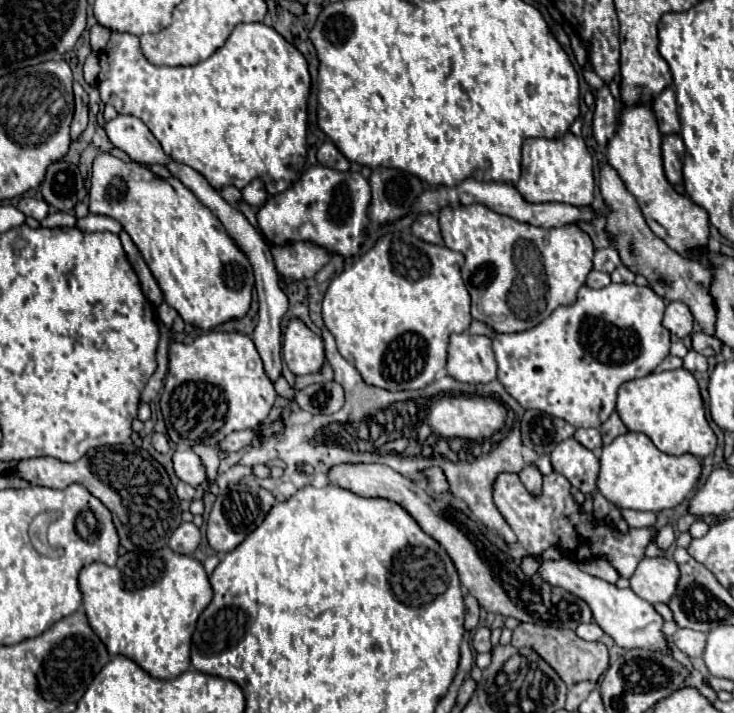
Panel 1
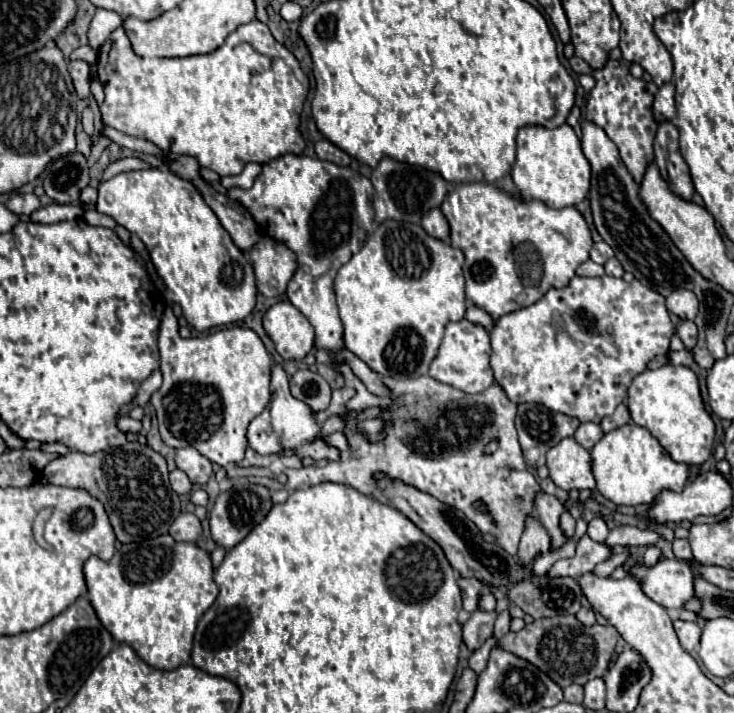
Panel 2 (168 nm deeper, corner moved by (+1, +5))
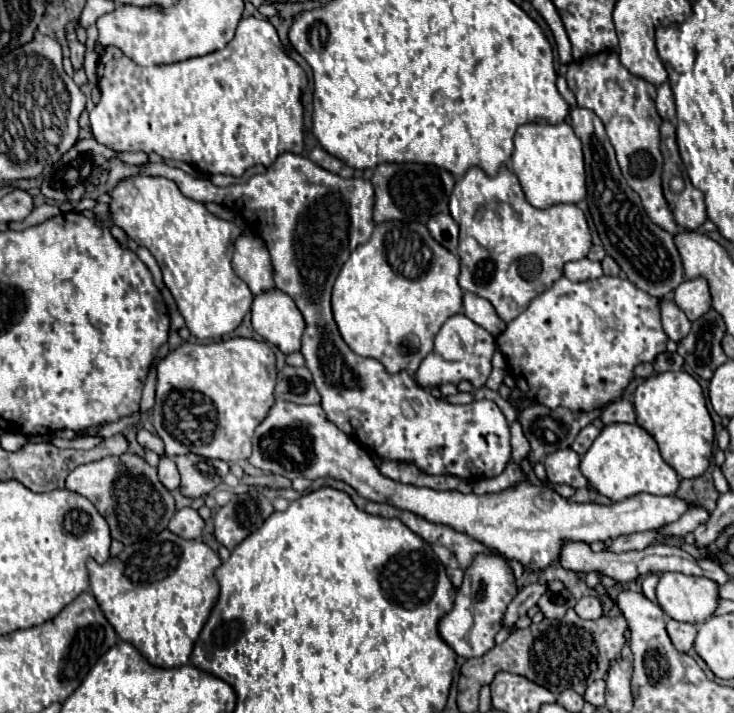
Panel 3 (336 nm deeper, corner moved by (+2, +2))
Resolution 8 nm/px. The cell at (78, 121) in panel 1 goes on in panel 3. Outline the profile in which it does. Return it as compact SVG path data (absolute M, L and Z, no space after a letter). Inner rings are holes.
M70 23L68 25L68 41L70 41L70 59L72 59L72 65L74 69L82 69L82 63L84 63L84 55L86 55L86 47L82 43L76 41L76 33L74 33L74 25L76 23Z

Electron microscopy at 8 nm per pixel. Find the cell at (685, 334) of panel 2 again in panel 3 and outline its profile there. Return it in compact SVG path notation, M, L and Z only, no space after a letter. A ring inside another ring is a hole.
M660 299L660 311L662 311L662 327L666 335L672 341L680 343L690 333L688 317L672 301L666 301L666 299Z

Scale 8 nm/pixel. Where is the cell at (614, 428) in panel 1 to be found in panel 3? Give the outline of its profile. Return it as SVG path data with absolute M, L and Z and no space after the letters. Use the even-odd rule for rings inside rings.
M622 399L622 401L616 401L616 403L608 405L604 409L600 421L604 425L612 425L612 423L634 423L636 415L634 415L634 407L632 407L630 399Z

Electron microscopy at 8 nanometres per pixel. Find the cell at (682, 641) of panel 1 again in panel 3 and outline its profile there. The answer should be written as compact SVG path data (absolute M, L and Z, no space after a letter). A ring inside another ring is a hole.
M668 619L666 629L668 629L668 635L670 635L670 639L672 639L672 643L678 651L688 653L694 647L694 641L696 641L696 635L698 635L698 629L694 625Z

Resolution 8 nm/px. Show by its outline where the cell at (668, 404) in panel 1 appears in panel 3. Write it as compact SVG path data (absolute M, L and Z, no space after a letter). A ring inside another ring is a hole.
M684 371L652 375L636 387L632 403L636 409L636 423L654 437L662 459L674 467L680 477L700 477L708 469L714 443L714 425L706 409L702 387L692 375Z

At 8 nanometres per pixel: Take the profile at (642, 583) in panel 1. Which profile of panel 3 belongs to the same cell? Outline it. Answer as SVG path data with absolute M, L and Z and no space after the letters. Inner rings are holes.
M662 573L656 587L656 601L676 621L704 623L718 605L718 585L704 577Z

